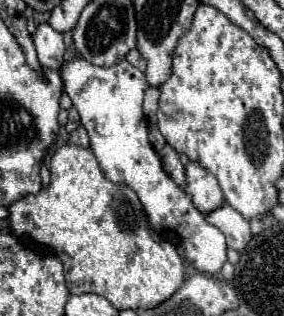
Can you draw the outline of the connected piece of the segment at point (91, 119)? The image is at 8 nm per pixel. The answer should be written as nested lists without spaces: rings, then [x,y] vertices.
[[[77,55],[59,69],[59,75],[65,93],[79,111],[81,125],[91,139],[91,151],[95,153],[103,175],[137,193],[151,229],[173,229],[183,237],[187,263],[203,273],[219,273],[227,261],[223,233],[205,221],[205,215],[191,205],[189,195],[185,195],[185,191],[181,191],[163,171],[161,159],[147,139],[147,123],[141,107],[147,87],[145,73],[133,67],[127,59],[117,61],[111,67],[97,67]]]

